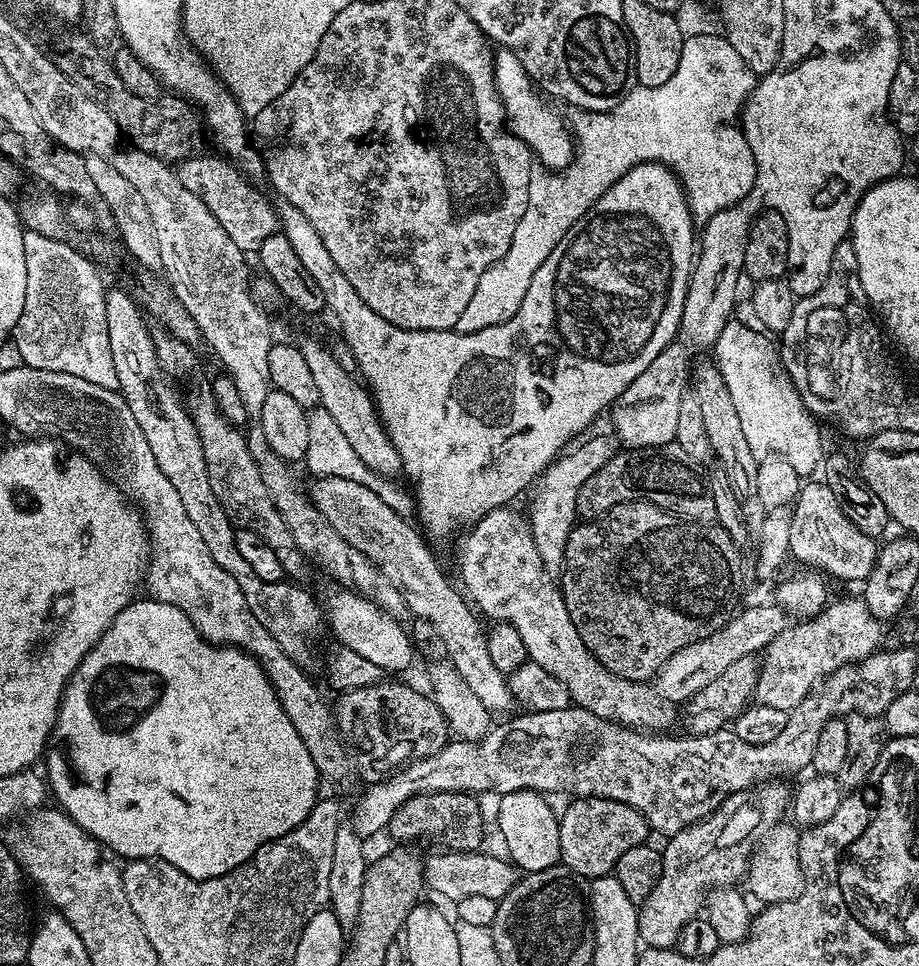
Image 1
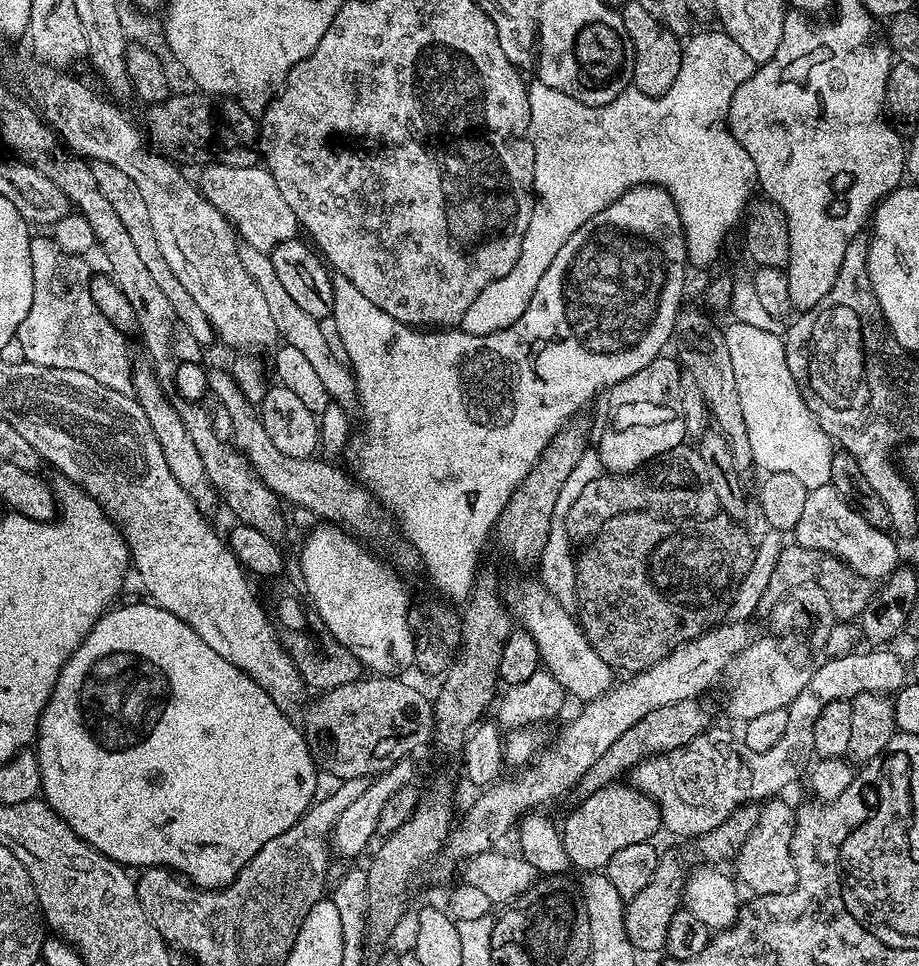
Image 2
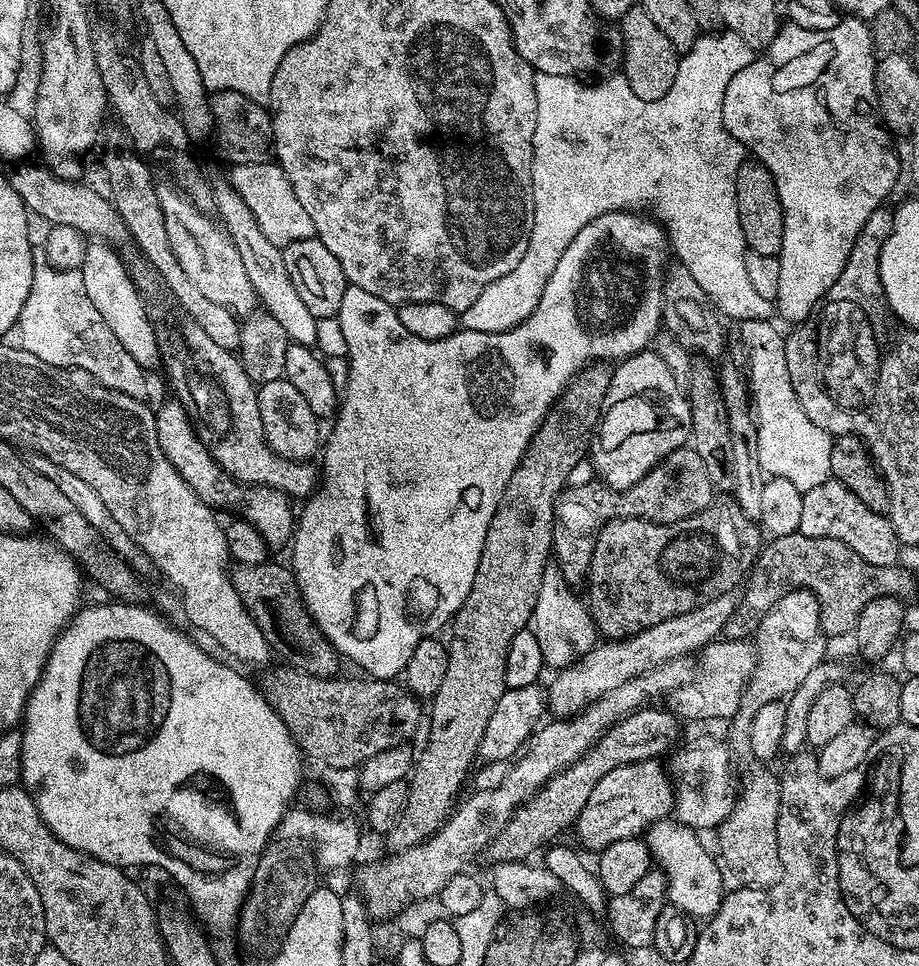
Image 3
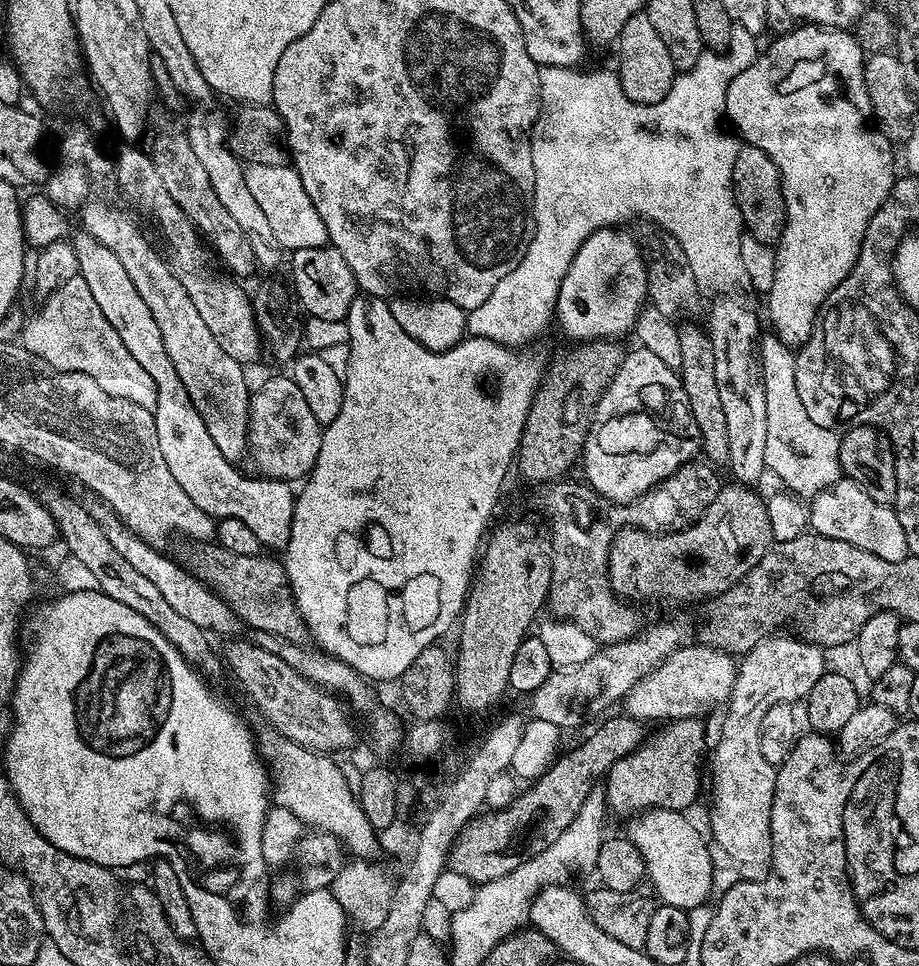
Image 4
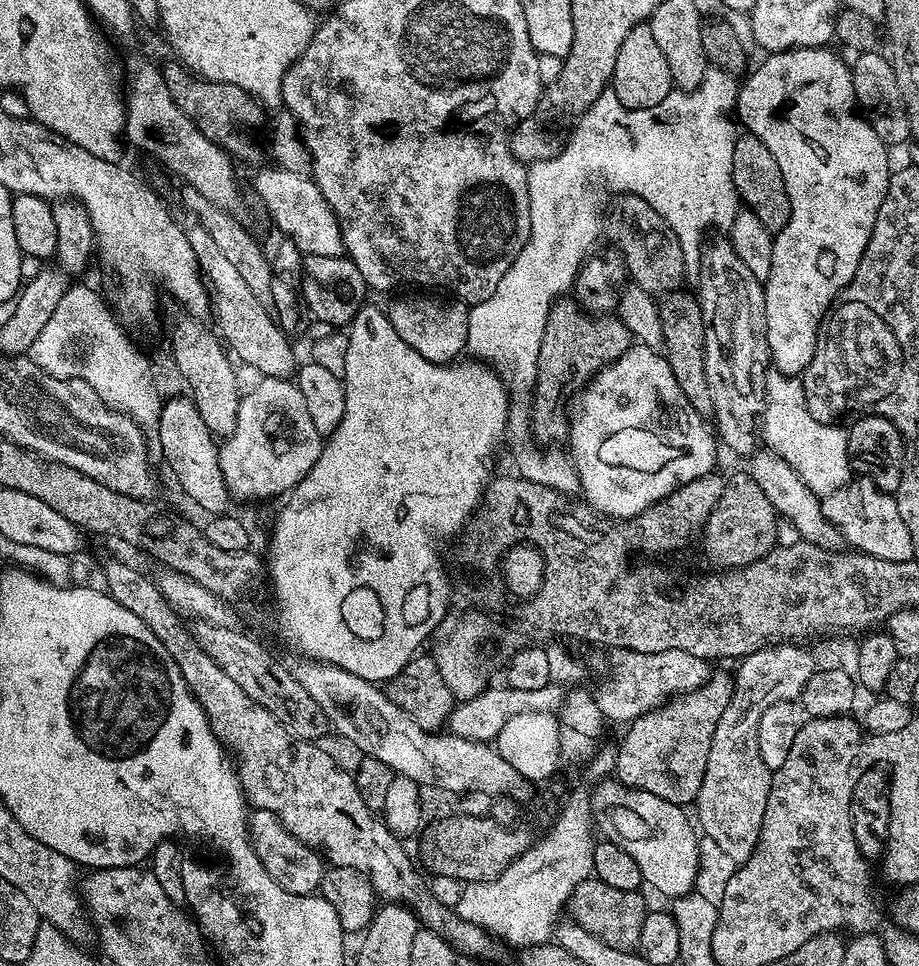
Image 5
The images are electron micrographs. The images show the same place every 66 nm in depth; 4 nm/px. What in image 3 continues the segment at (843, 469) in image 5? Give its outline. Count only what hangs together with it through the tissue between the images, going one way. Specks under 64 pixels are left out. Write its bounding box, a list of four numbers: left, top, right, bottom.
[740,320,834,492]

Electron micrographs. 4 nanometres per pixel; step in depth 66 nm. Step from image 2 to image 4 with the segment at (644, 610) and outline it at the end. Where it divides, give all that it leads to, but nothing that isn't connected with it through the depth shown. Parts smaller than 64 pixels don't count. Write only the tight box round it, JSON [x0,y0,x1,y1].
[609,483,774,604]

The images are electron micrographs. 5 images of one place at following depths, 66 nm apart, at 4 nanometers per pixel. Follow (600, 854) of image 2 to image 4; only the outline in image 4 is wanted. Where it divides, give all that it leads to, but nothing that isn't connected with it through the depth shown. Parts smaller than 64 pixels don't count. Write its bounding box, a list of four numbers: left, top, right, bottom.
[603,716,705,812]

